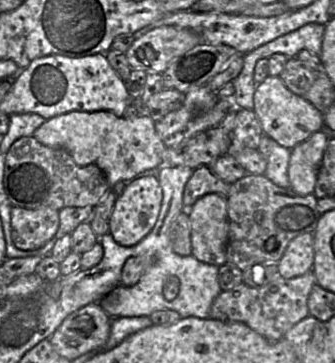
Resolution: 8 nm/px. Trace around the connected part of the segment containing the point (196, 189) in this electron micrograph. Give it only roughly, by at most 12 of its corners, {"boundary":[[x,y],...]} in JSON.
{"boundary":[[209,166],[194,169],[183,192],[185,210],[199,198],[218,193],[231,185]]}

